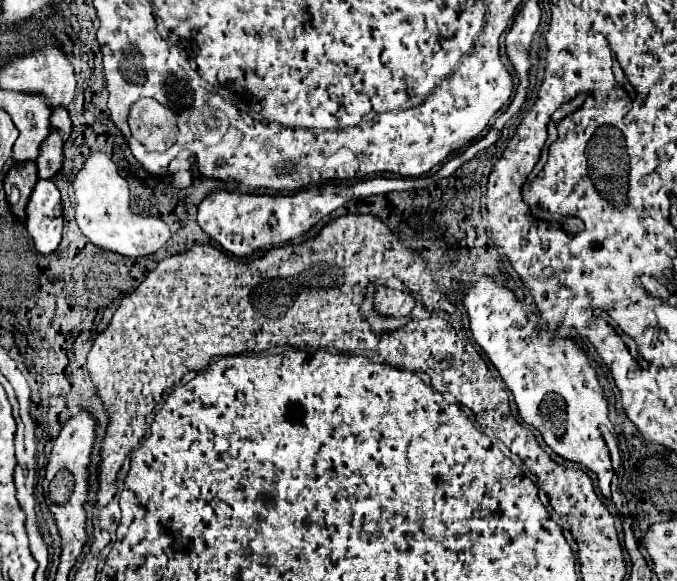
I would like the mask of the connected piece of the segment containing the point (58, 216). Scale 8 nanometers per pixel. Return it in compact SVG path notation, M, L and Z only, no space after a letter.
M39 179L27 203L27 229L39 253L51 253L61 243L63 203L51 179Z

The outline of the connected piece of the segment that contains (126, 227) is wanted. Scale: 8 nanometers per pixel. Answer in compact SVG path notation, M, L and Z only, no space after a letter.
M101 151L91 153L85 159L83 169L79 169L77 175L73 177L71 185L77 199L75 207L77 225L93 245L121 253L125 257L141 257L153 255L171 238L171 231L163 219L141 217L131 213L129 185L119 175L117 165L111 161L109 155Z

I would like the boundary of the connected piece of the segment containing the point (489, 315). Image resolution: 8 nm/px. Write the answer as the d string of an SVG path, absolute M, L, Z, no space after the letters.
M451 263L443 265L443 275L461 285L459 303L471 317L473 337L483 347L489 361L497 367L505 385L511 389L521 419L535 427L557 455L591 469L599 479L603 497L611 497L609 487L613 469L609 449L599 429L601 425L611 429L611 421L607 417L607 403L603 403L603 395L599 395L601 385L595 377L595 369L591 369L581 347L573 339L565 337L539 337L535 329L529 327L527 313L515 291L501 285L493 275L477 269L459 273L459 269Z

